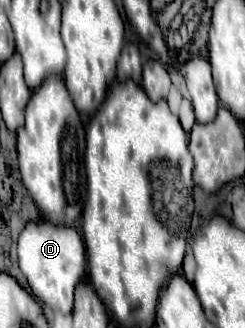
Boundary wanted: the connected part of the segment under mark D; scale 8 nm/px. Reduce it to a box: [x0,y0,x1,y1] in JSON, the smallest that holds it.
[18,222,86,312]

